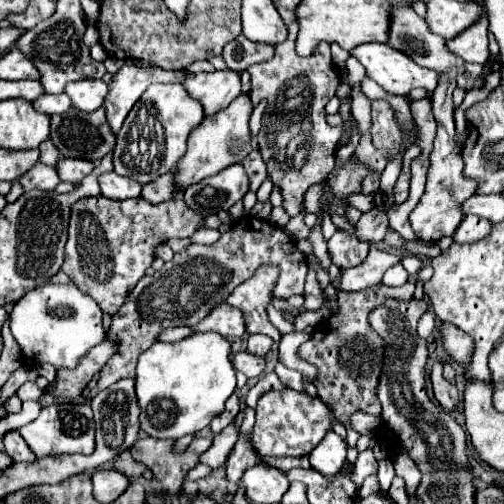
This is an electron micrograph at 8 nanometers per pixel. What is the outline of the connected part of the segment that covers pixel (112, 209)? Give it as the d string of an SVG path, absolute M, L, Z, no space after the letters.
M102 195L80 199L70 207L66 261L62 271L78 289L82 289L82 293L94 297L104 313L114 315L140 277L150 269L156 247L170 237L190 237L200 223L202 217L186 207L180 197L158 205L152 205L142 197L136 201L112 201Z

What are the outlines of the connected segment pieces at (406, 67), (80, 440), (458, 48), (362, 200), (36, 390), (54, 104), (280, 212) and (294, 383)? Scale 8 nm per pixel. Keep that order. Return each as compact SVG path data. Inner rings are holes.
M366 43L366 45L358 45L350 51L350 55L354 55L366 69L366 75L370 79L374 79L384 91L392 93L392 95L408 95L414 87L424 87L428 93L434 91L436 87L436 79L438 75L432 69L420 67L416 65L406 53L386 45L386 43Z
M54 403L44 407L40 415L18 429L28 447L36 453L36 457L58 457L58 455L74 455L74 453L94 453L94 419L88 403L72 405L72 403Z
M482 15L482 19L476 25L466 29L458 37L450 39L448 49L454 55L460 55L466 63L484 63L490 59L486 33L488 33L488 21L486 21L486 15Z
M354 193L354 197L350 197L350 205L364 213L374 207L374 199L373 196Z
M34 381L24 383L24 385L16 391L16 395L18 395L22 401L36 401L36 399L42 397L42 393L44 393L44 391L42 391Z
M44 93L42 97L38 97L36 101L32 101L34 109L38 113L46 113L46 115L58 115L58 113L66 113L66 109L70 109L70 97L66 97L66 93L60 95L48 95Z
M273 207L272 213L270 215L270 222L280 227L284 228L291 217L285 212L285 210L282 207Z
M278 363L278 365L274 367L274 371L276 371L276 375L280 377L280 381L282 381L286 387L296 389L296 391L304 391L304 387L302 387L302 373L300 373L300 371L288 369L288 367L282 365L282 363Z

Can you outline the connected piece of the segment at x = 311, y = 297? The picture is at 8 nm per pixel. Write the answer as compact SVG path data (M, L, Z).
M308 271L304 299L306 299L306 303L304 303L304 309L306 311L318 311L326 303L326 297L324 297L320 285L318 285L318 279L316 279L316 273L314 271Z

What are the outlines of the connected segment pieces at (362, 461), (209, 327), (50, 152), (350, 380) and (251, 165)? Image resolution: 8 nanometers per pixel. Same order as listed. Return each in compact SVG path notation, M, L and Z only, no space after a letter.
M372 449L362 451L362 453L358 455L356 465L354 465L354 471L356 471L356 473L354 473L354 483L356 483L357 492L362 485L362 481L364 481L364 477L376 473L376 469L378 469L378 461L376 461Z
M226 303L212 309L212 313L204 321L194 325L192 329L202 331L202 333L216 331L216 333L222 333L226 339L246 337L246 321L244 321L242 313L238 313L238 309L232 309Z
M48 139L48 141L44 141L44 143L40 145L40 149L42 149L40 161L46 163L46 165L56 167L56 163L58 163L58 159L60 159L60 153L58 153L58 149L54 149L54 143Z
M408 281L400 289L392 289L386 285L374 285L364 291L358 291L354 295L340 295L340 311L338 315L328 319L328 327L332 329L320 329L316 327L312 339L302 343L298 347L298 357L312 363L318 369L318 377L314 381L318 389L318 397L326 401L334 413L336 419L342 421L348 429L348 445L356 447L358 433L350 429L348 419L350 413L354 411L366 411L380 415L380 401L376 399L376 387L378 387L378 377L380 377L380 363L382 363L382 339L372 331L368 325L368 313L378 307L386 297L396 297L396 299L410 299L414 295L414 283Z
M254 149L244 161L242 161L244 169L246 169L246 175L250 179L250 191L258 191L258 187L262 185L262 181L266 179L266 165L260 157L260 151Z

